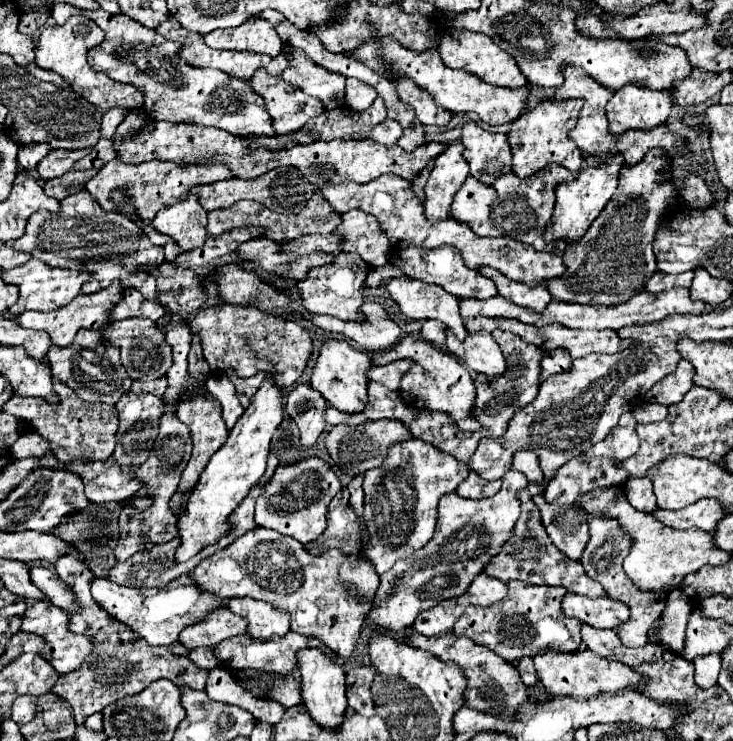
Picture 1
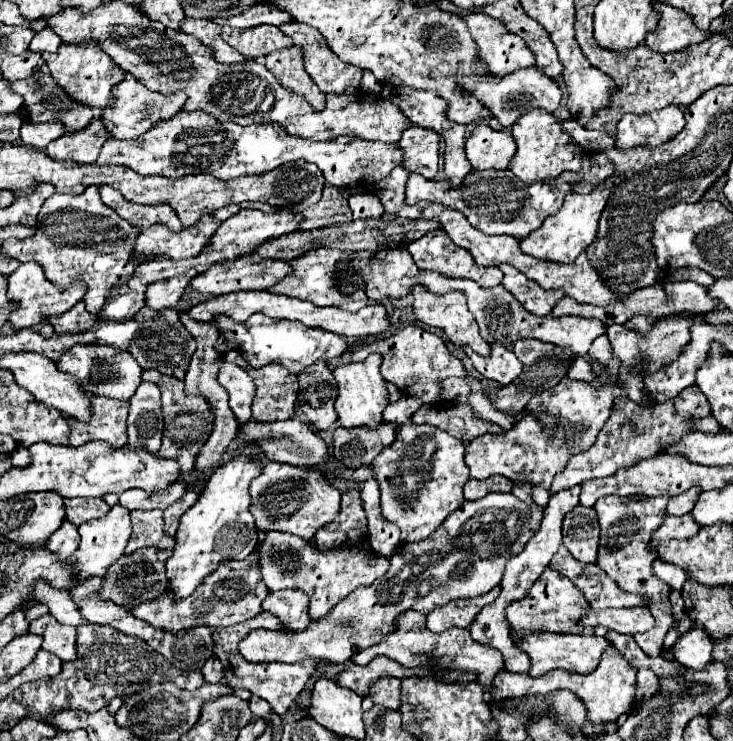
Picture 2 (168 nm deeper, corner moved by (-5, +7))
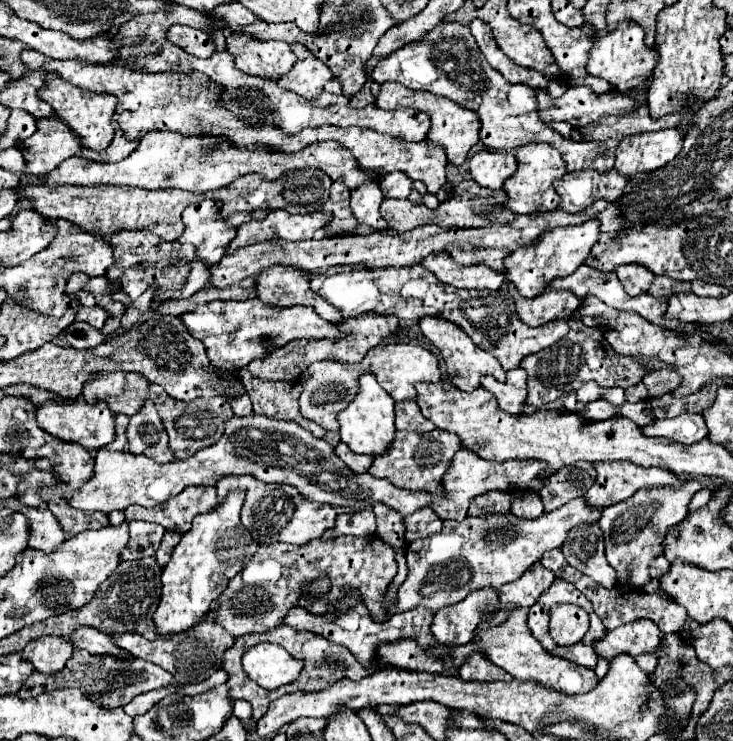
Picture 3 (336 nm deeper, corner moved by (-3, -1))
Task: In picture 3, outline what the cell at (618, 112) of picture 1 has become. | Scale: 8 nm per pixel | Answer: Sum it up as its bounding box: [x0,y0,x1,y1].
[614,128,682,176]

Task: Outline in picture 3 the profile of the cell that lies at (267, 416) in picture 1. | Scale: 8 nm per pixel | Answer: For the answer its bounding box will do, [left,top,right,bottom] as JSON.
[154,490,258,634]

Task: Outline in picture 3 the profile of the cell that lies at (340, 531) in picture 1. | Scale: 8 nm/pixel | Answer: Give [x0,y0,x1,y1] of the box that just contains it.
[324,510,376,540]

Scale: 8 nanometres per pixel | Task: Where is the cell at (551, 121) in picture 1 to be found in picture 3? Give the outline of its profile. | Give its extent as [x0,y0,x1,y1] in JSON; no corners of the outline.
[504,142,568,214]

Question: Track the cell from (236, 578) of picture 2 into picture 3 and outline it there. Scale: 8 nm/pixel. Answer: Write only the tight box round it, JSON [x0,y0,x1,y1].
[214,536,396,638]

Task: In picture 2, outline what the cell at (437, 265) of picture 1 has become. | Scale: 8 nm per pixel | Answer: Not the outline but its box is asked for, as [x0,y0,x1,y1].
[406,230,502,288]

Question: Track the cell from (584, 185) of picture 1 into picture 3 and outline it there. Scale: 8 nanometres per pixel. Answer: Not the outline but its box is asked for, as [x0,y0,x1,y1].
[504,218,600,298]

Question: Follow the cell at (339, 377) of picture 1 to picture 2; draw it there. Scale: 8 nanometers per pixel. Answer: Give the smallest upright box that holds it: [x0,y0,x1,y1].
[334,354,388,428]

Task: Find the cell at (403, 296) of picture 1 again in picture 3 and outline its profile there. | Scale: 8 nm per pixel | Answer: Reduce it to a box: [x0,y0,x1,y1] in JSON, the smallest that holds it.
[420,316,506,390]

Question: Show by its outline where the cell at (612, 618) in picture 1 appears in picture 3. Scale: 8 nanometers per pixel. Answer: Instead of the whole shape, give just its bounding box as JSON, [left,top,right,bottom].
[594,618,660,658]

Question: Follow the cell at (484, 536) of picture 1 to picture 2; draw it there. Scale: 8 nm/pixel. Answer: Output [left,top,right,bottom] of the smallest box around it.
[240,494,544,664]

